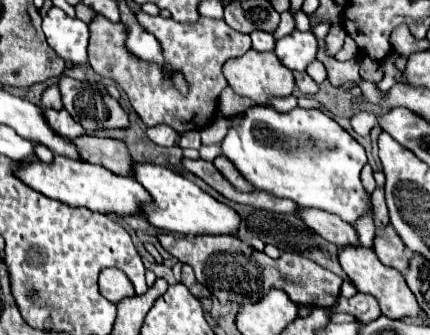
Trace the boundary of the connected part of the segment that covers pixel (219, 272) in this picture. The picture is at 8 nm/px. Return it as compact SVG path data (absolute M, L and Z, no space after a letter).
M162 233L158 235L158 241L172 257L178 257L182 263L188 263L194 269L196 279L204 287L208 287L222 305L258 303L274 287L288 287L290 299L296 305L306 305L306 307L310 305L310 307L330 309L340 295L342 279L332 271L320 267L318 263L312 263L310 259L292 253L284 253L282 259L276 261L232 235L204 235L200 239L192 239L192 237L174 237L170 233Z

